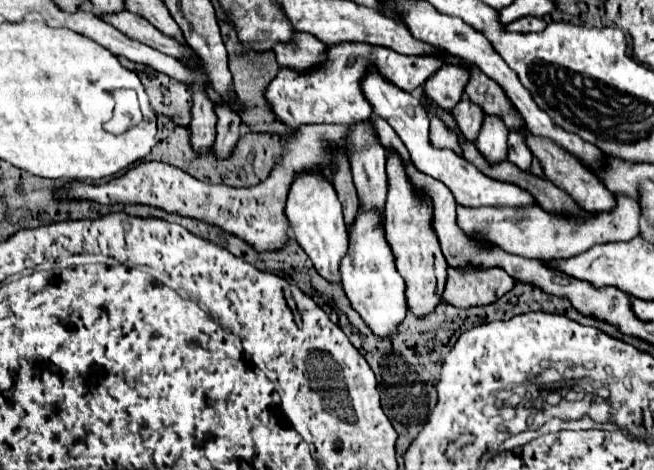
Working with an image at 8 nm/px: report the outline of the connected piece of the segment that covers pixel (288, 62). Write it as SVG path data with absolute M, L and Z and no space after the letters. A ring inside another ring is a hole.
M294 32L294 42L278 44L274 48L276 62L280 68L298 68L298 72L310 72L322 56L326 56L328 44L306 32Z

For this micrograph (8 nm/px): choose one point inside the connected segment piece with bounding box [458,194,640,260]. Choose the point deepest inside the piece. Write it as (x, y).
(532, 232)

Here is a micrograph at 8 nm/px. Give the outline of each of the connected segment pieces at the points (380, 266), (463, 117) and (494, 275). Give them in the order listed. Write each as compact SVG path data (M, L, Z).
M358 210L356 224L350 234L350 248L342 260L342 286L360 318L370 326L372 334L380 340L388 340L398 334L400 322L406 318L406 284L394 266L394 256L386 242L384 230L378 226L380 216L376 210Z
M466 96L452 108L452 116L458 124L458 128L462 130L462 134L466 136L466 140L476 142L478 132L482 128L482 120L484 120L484 112L482 108L478 108L476 104L472 104L470 100L466 100Z
M448 268L448 284L442 300L456 308L486 306L508 294L510 288L514 288L514 280L502 268L468 268L466 272Z

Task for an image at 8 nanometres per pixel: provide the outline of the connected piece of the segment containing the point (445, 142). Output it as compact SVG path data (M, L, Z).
M432 116L430 120L430 140L436 148L450 148L462 154L462 148L458 146L458 132L454 132L452 128L446 128L446 124L438 120L438 116Z

